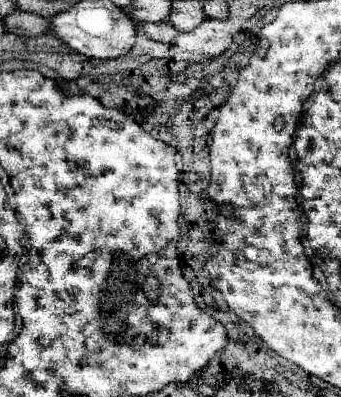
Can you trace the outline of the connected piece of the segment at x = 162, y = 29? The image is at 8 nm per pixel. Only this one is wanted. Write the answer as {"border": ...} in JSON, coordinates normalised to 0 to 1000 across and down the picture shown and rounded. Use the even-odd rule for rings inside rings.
{"border":[[[496,55],[419,60],[413,76],[419,76],[443,101],[460,101],[460,106],[490,106],[490,111],[501,111],[507,96],[519,96],[519,76],[513,76]]]}

